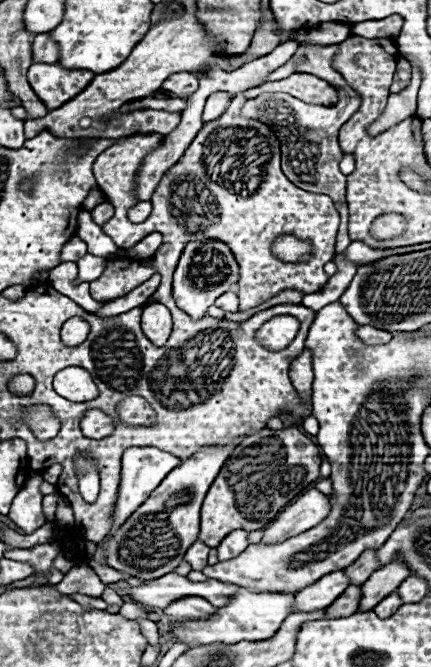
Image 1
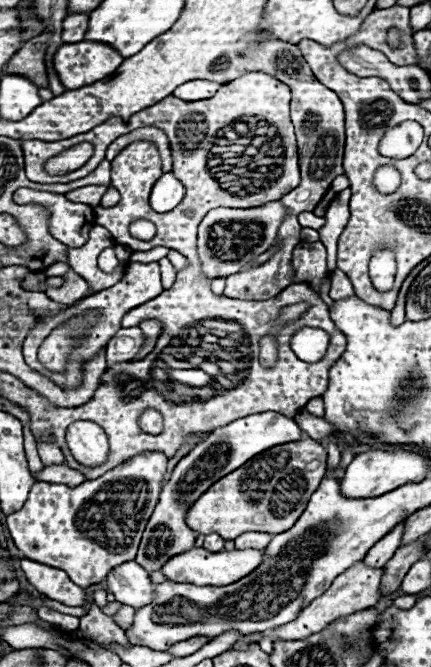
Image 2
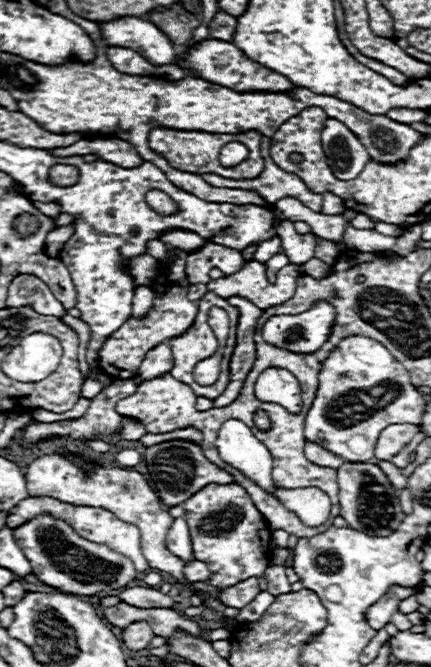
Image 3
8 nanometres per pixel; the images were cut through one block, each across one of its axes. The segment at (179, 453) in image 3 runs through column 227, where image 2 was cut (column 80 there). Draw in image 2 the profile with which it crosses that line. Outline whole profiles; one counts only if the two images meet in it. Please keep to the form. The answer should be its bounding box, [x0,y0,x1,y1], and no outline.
[36,464,86,488]

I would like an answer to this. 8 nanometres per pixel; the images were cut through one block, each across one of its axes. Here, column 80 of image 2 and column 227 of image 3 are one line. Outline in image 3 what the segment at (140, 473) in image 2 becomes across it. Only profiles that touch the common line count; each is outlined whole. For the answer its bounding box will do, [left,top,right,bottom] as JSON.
[184,484,272,588]

